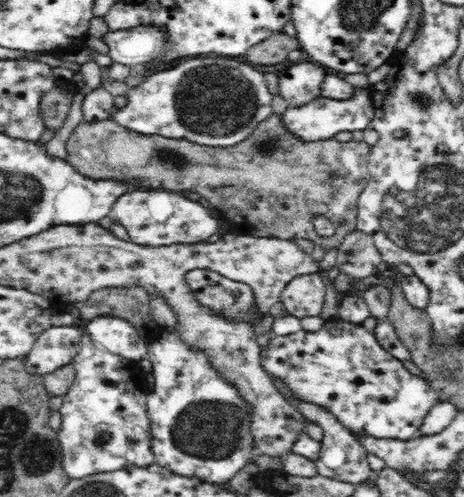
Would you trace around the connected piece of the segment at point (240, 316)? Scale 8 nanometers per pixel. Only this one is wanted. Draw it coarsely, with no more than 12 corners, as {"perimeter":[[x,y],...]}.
{"perimeter":[[204,269],[185,279],[194,298],[234,322],[262,322],[250,285]]}

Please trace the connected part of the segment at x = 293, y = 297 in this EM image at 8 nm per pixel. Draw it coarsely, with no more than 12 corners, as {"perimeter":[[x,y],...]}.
{"perimeter":[[319,273],[288,282],[280,301],[296,318],[319,316],[325,288]]}

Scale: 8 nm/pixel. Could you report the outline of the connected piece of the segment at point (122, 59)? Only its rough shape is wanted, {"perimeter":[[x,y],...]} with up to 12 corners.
{"perimeter":[[156,25],[109,31],[114,63],[132,68],[158,60],[168,33]]}

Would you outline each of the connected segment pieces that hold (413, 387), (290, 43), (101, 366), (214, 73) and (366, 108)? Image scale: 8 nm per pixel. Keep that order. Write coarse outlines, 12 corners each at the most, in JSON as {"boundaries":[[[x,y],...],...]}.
{"boundaries":[[[362,325],[272,334],[260,364],[354,434],[420,436],[439,395]],[[282,32],[246,50],[253,65],[284,62],[298,49],[297,38]],[[86,333],[59,412],[70,479],[155,462],[150,392]],[[230,58],[149,72],[111,117],[142,136],[236,146],[273,114]],[[372,91],[316,98],[282,114],[304,142],[364,131],[375,118]]]}

